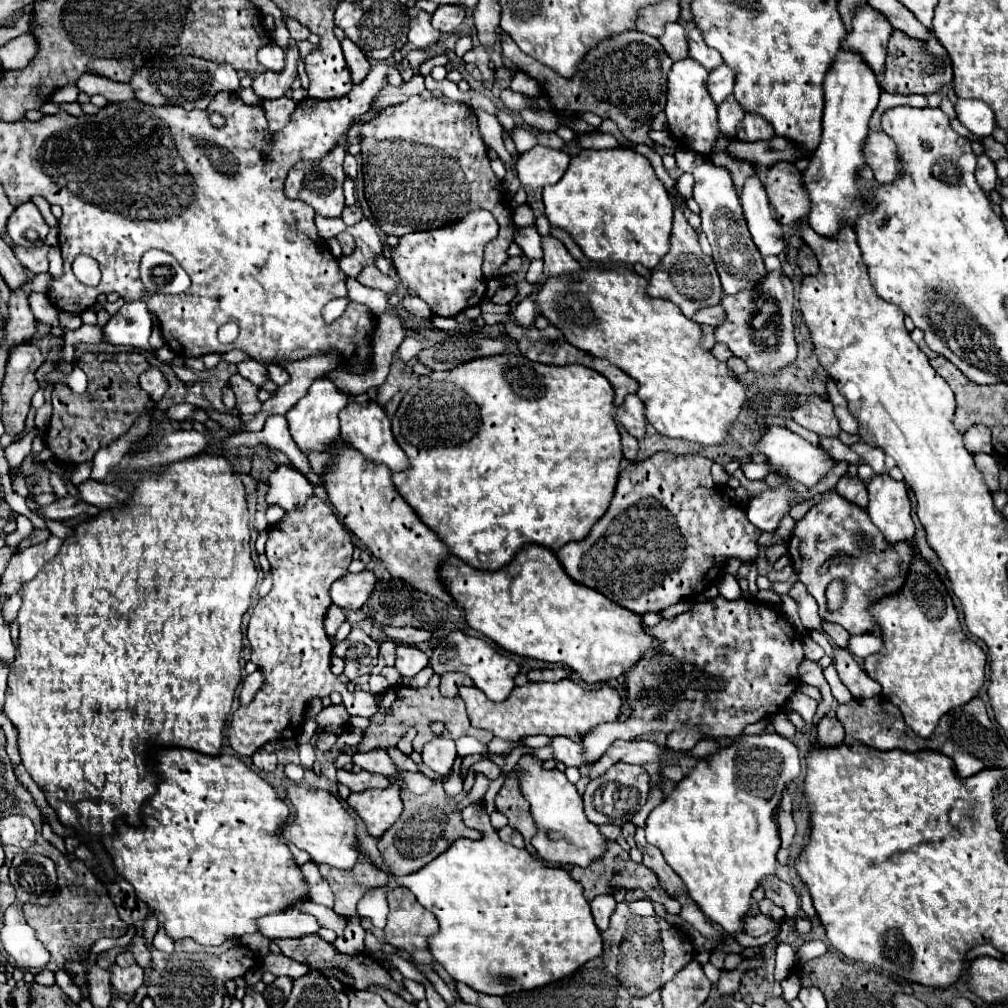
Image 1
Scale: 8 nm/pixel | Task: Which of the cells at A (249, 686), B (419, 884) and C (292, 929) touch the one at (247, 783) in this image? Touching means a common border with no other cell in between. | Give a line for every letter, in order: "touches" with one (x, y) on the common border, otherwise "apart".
A: apart
B: apart
C: touches (269, 914)

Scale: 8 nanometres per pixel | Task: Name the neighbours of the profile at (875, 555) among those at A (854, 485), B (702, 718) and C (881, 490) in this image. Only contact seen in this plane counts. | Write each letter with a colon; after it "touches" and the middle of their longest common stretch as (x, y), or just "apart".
A: touches (849, 500)
B: apart
C: touches (882, 532)

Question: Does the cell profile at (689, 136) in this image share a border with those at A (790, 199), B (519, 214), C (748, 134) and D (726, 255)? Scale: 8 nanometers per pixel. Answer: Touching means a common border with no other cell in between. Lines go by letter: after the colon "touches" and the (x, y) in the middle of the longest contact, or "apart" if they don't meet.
A: apart
B: apart
C: apart
D: touches (695, 151)

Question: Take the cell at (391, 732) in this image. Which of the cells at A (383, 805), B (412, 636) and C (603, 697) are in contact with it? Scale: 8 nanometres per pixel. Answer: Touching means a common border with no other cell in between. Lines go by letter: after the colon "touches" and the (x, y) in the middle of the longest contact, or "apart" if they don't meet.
A: apart
B: apart
C: touches (469, 718)

